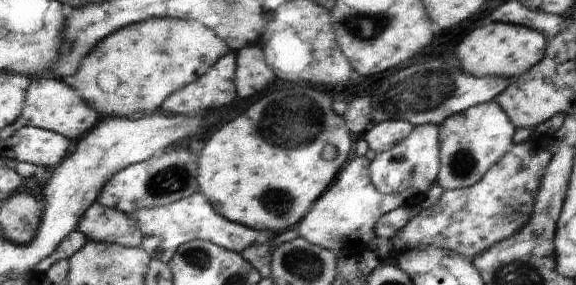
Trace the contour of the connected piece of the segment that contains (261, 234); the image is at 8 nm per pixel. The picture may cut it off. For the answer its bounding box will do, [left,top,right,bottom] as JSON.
[131,191,276,264]

